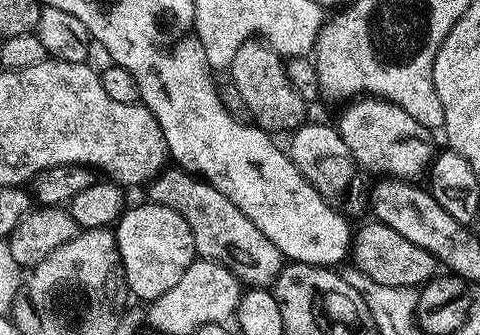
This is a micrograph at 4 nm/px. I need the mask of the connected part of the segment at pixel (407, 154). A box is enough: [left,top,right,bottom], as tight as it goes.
[337,98,433,180]

